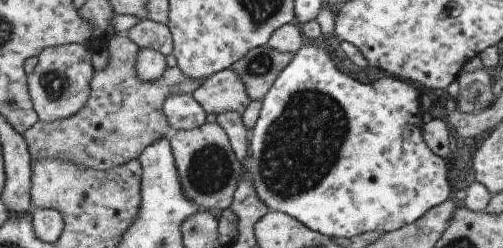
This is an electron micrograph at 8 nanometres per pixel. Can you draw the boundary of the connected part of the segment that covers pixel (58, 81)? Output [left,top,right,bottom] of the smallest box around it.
[25,43,94,123]

